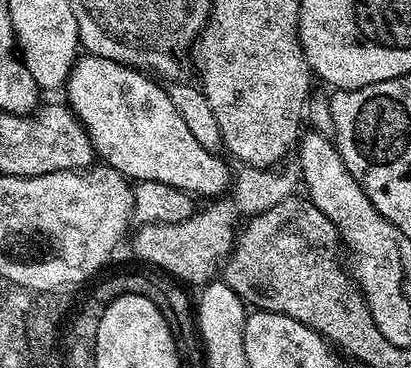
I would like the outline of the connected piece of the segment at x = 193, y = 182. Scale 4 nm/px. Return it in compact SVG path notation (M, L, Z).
M84 54L77 59L76 63L73 64L70 74L68 75L68 83L66 85L66 91L68 91L68 97L66 97L66 103L71 108L73 114L79 118L82 122L82 126L87 130L88 137L92 143L92 151L97 157L100 156L105 165L114 170L118 170L121 174L128 177L129 181L139 182L142 180L157 180L158 182L166 182L170 186L180 189L181 192L191 192L197 197L200 196L212 196L208 198L220 198L229 191L230 188L230 172L228 176L228 168L223 164L221 157L214 153L204 150L201 143L197 141L190 134L189 127L186 126L182 120L182 115L178 110L175 109L174 103L171 102L168 97L168 92L165 87L159 88L158 85L154 84L153 80L149 75L143 74L135 68L129 68L126 64L119 64L114 62L110 58L102 58L101 56L94 56L91 54Z

